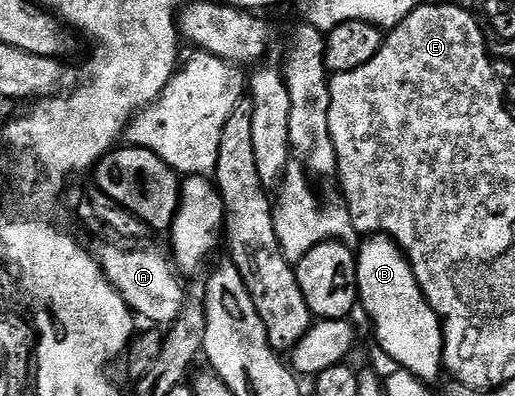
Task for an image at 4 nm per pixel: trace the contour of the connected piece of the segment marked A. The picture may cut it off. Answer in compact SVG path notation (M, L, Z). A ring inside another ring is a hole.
M115 241L110 242L97 251L99 266L102 267L108 281L116 287L121 297L131 306L132 312L140 320L148 319L151 322L148 324L151 325L174 324L183 312L185 294L183 295L183 287L179 284L180 276L169 262L168 256L158 255L155 251L126 251L123 248L126 246Z

